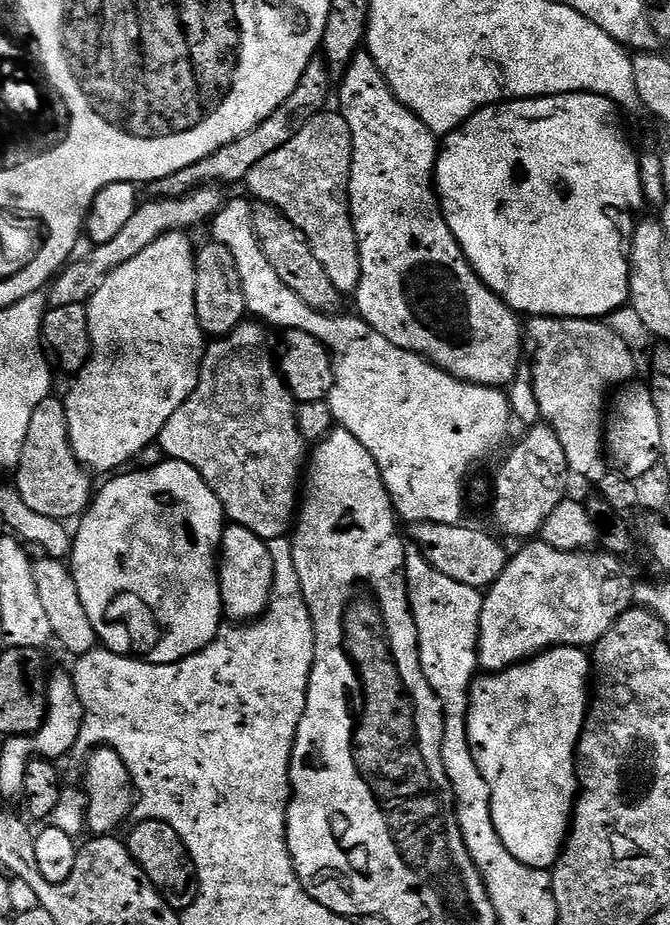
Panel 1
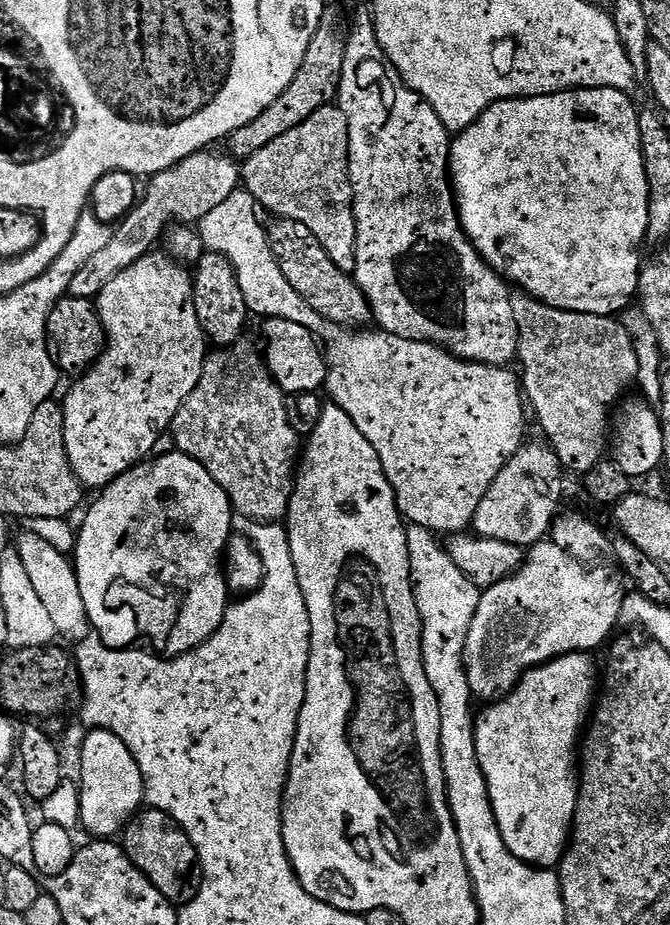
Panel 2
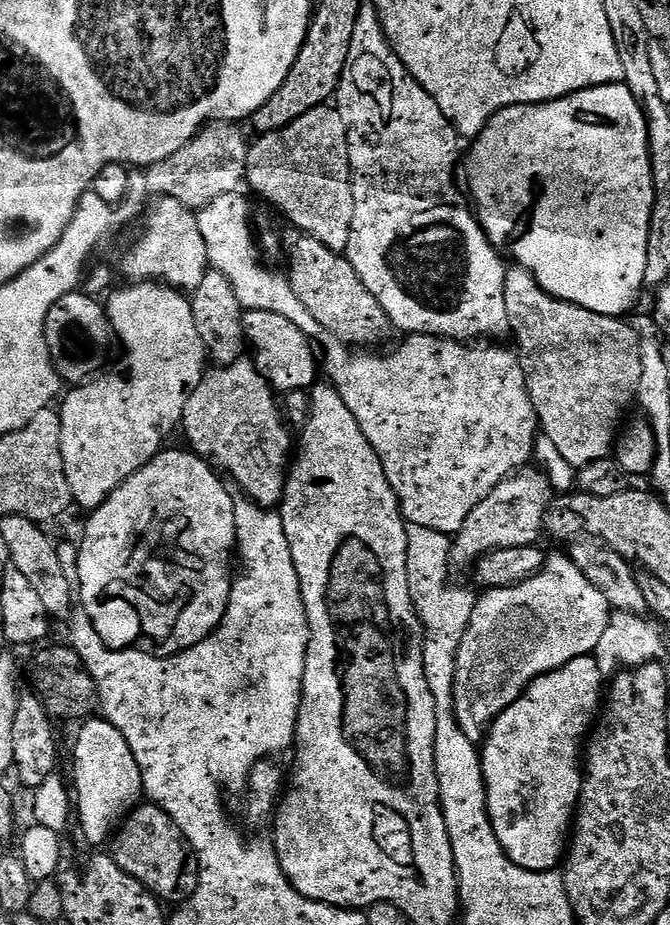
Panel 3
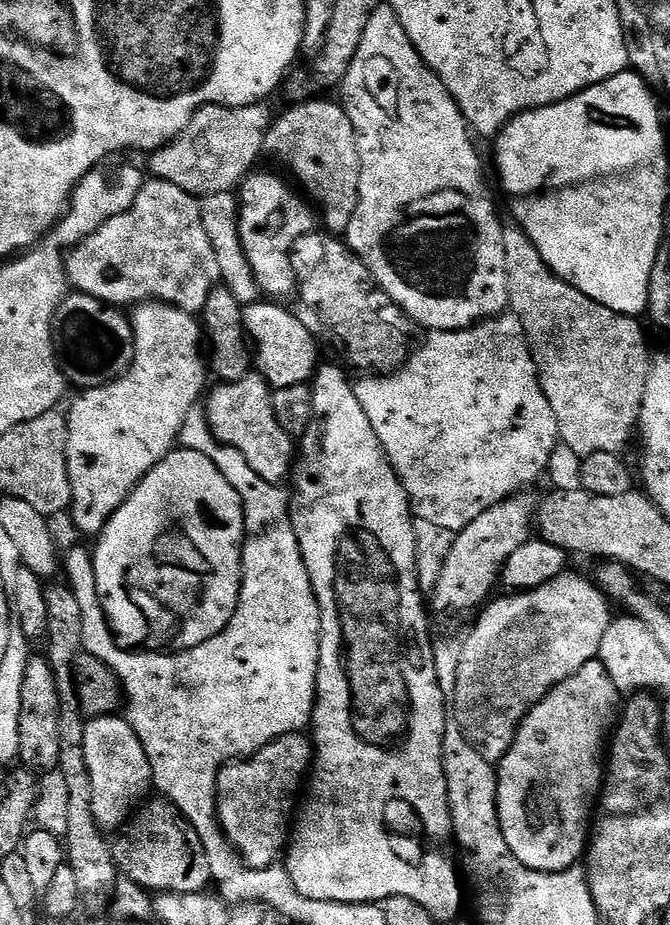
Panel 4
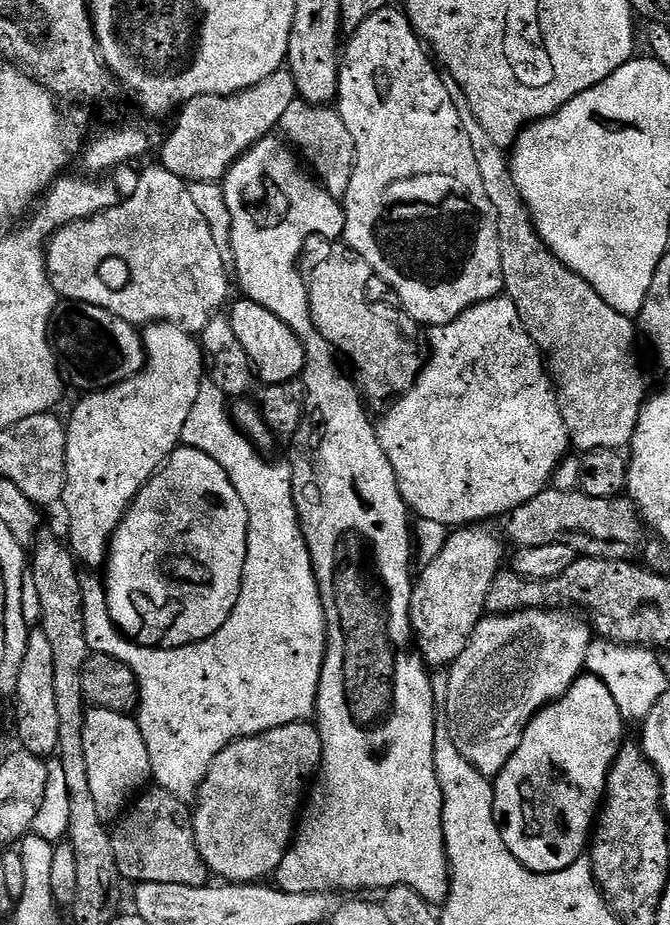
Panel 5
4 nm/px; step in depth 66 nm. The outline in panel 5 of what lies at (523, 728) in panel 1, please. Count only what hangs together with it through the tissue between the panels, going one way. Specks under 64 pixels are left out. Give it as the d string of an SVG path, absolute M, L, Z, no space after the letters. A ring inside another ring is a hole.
M589 674L577 676L576 681L568 687L568 693L565 696L546 705L524 727L522 742L518 746L518 750L512 755L510 762L506 762L506 766L494 780L496 825L500 827L502 842L506 842L510 854L514 854L514 858L518 858L518 862L522 862L522 866L526 866L531 872L561 872L569 868L575 860L579 860L585 855L586 849L590 844L590 837L594 832L594 821L598 816L598 805L603 801L604 793L608 790L608 771L612 769L612 764L616 761L616 755L620 753L622 741L625 739L625 737L623 738L624 728L626 728L626 721L619 712L618 703L614 700L614 695L610 694L610 690L607 689L602 680Z

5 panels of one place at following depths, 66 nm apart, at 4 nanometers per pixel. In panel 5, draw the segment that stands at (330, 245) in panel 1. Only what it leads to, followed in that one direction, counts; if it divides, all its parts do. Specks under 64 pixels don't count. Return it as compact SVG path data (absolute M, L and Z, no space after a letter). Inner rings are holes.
M297 98L288 107L286 114L282 114L278 132L295 149L299 159L310 169L311 175L320 181L333 199L343 201L354 174L356 143L350 130L346 130L346 122L342 122L339 111L332 106L307 104Z

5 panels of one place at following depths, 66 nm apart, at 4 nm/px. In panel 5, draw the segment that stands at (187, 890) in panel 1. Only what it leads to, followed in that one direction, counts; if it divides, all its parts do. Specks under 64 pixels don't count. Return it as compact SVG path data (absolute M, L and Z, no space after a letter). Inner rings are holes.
M152 786L137 795L131 807L115 821L111 834L114 862L125 881L132 880L136 884L162 882L199 888L209 883L210 873L194 838L192 812L189 805L170 794L170 790Z

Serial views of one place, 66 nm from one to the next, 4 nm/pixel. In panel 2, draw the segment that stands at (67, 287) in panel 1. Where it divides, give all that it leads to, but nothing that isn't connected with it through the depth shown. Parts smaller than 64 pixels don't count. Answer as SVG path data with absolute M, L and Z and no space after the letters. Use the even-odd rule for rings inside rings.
M220 150L195 152L190 158L151 177L147 181L148 193L145 196L143 193L142 199L131 213L132 224L125 223L124 232L117 231L109 245L94 254L91 265L78 270L74 282L70 282L68 287L68 295L95 301L100 291L114 282L114 278L118 278L122 270L134 266L134 262L155 249L152 247L163 238L164 228L199 225L200 220L210 214L210 210L217 209L222 202L226 202L226 198L230 198L230 194L237 192L242 184L241 165L231 155L223 156L216 151Z

